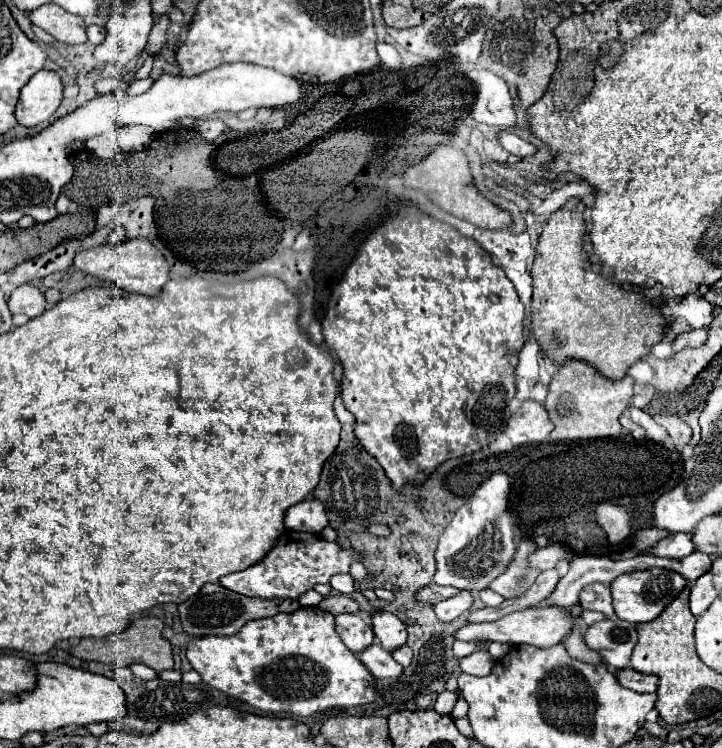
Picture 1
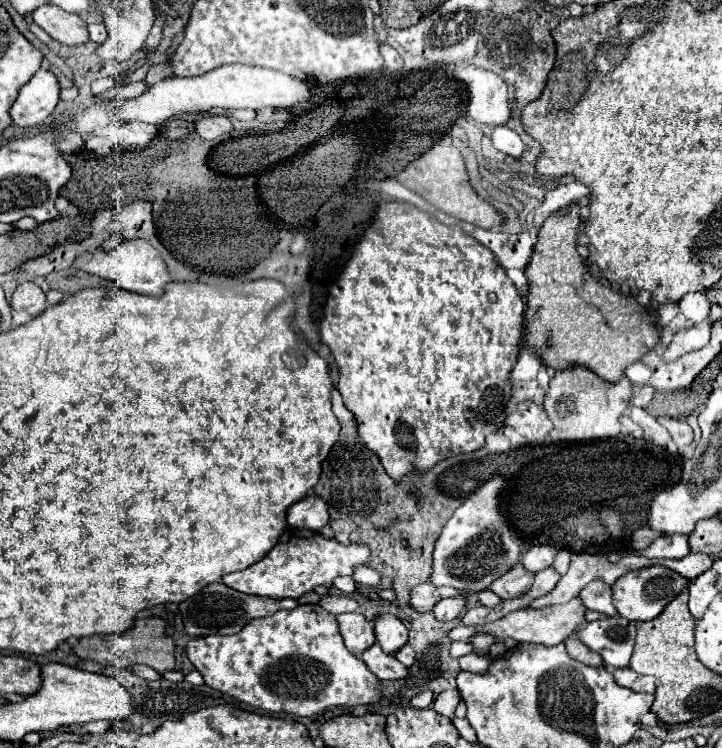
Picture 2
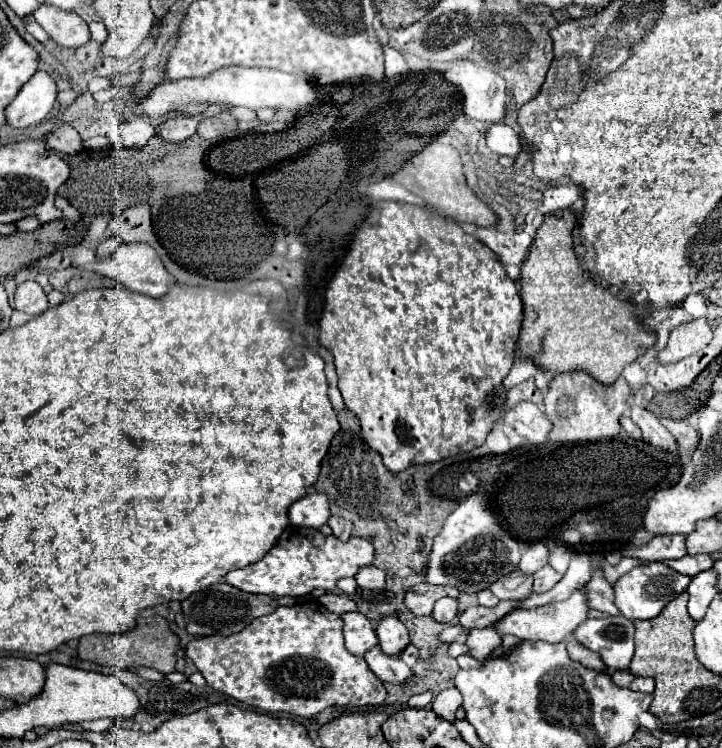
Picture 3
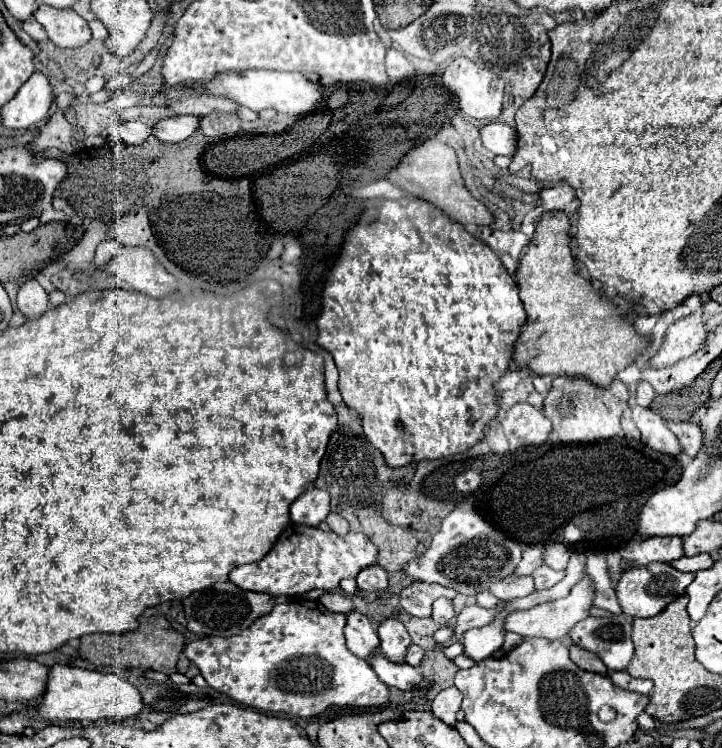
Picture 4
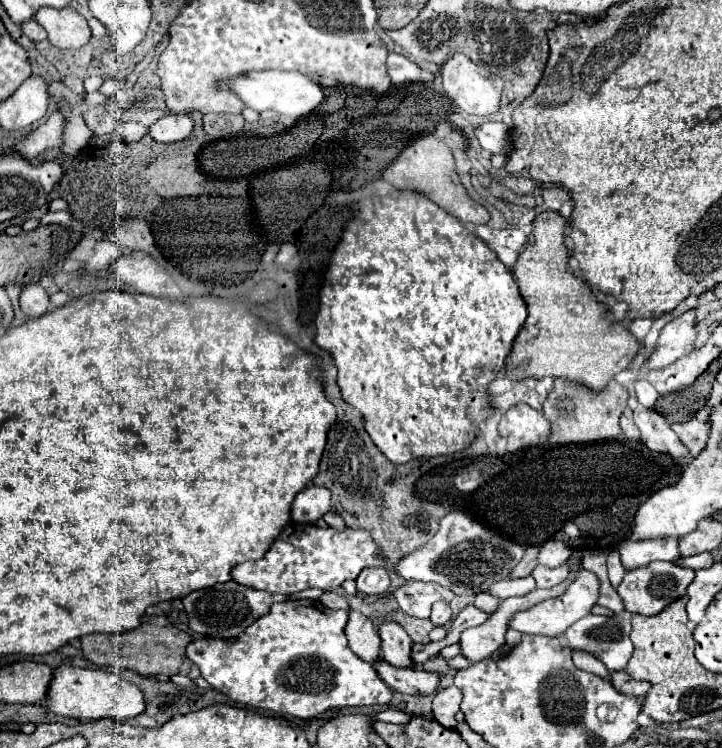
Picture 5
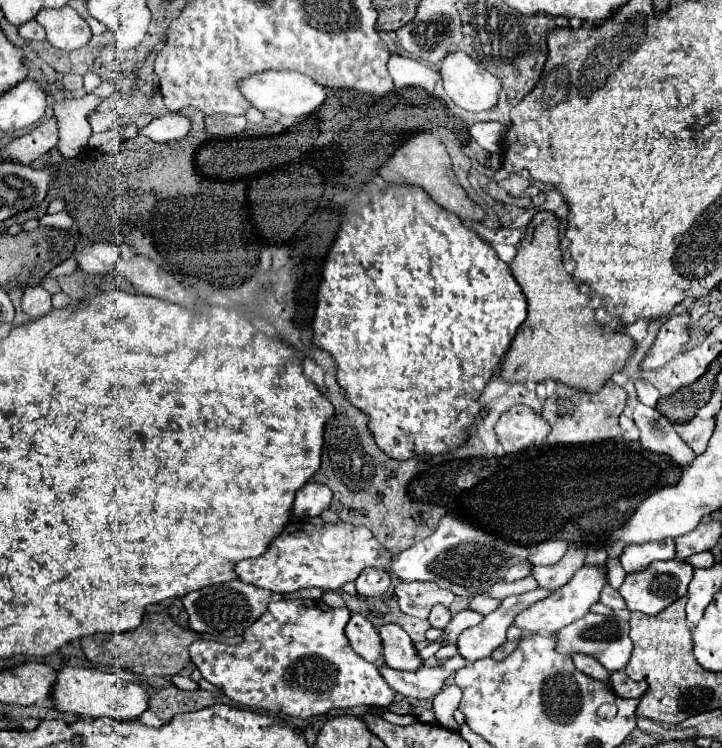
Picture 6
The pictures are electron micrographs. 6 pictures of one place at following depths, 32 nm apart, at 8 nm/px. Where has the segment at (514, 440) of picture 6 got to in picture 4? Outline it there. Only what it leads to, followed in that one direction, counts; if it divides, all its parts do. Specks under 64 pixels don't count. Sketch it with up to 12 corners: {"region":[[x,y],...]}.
{"region":[[516,404],[500,428],[510,450],[544,444],[552,424],[540,408]]}

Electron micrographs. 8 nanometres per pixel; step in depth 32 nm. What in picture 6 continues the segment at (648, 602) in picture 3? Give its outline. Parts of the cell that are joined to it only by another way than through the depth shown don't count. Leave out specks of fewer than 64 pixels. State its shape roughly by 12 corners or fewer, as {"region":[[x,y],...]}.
{"region":[[656,562],[626,574],[628,610],[654,616],[686,596],[694,568]]}

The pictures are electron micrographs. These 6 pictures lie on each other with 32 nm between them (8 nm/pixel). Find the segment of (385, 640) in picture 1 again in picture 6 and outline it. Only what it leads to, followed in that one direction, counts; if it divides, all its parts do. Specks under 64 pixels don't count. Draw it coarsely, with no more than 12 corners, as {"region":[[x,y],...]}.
{"region":[[398,624],[382,626],[388,668],[424,666],[414,642]]}

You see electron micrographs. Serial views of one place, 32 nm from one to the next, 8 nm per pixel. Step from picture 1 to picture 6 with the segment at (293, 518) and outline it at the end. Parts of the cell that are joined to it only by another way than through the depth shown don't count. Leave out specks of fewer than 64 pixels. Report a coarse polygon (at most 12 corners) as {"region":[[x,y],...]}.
{"region":[[308,482],[296,492],[294,514],[320,516],[332,490]]}

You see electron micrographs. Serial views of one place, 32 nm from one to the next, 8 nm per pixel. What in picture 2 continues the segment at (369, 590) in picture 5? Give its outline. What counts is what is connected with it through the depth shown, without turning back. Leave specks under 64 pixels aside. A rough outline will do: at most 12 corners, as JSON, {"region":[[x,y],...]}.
{"region":[[358,566],[352,576],[360,586],[380,588],[382,574],[370,566]]}

